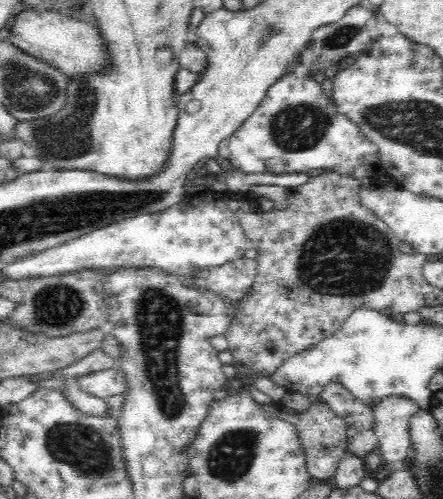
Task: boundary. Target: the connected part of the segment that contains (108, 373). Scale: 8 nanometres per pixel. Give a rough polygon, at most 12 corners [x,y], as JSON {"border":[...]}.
{"border":[[117,367],[74,379],[80,391],[107,400],[123,394]]}

